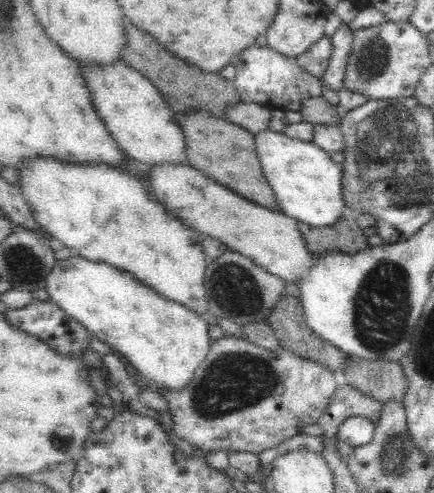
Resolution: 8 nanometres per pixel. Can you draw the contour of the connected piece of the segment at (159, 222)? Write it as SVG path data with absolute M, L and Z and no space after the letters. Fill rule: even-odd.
M37 157L34 161L29 161L24 164L24 167L20 170L20 180L18 186L35 217L35 221L41 225L43 232L47 231L50 238L55 238L62 242L65 247L73 250L73 255L85 258L88 262L99 262L113 266L115 269L122 270L124 274L136 279L136 282L151 288L157 296L163 296L166 300L177 302L183 305L188 310L193 310L199 315L204 315L209 312L209 299L207 299L206 284L205 284L205 272L209 261L206 259L206 255L202 248L203 234L197 230L189 228L180 219L170 215L166 208L159 202L151 199L151 195L147 193L141 181L137 180L135 176L132 176L129 172L119 169L119 167L111 167L109 165L71 165L71 163L63 163L61 161L55 161L55 159L49 157Z

